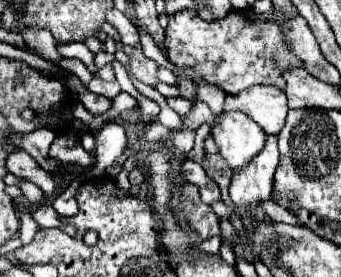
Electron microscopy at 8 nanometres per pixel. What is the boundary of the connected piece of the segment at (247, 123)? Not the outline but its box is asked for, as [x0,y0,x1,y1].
[211,112,265,168]

